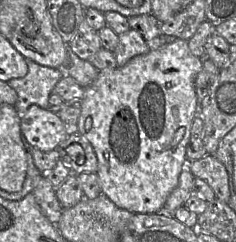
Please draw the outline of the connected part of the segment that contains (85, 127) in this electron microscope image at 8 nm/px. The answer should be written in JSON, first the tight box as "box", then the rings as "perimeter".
{"box":[78,39,202,214],"perimeter":[[[177,39],[173,43],[166,44],[158,50],[149,51],[147,54],[135,56],[123,67],[99,71],[94,82],[84,88],[84,96],[81,99],[81,114],[78,120],[78,133],[89,141],[96,154],[98,160],[96,174],[100,182],[102,194],[117,207],[125,209],[133,214],[152,214],[163,211],[167,198],[178,185],[181,171],[187,166],[186,146],[190,139],[193,119],[198,113],[195,79],[201,68],[202,59],[195,57],[190,52],[188,48],[188,40]]]}

